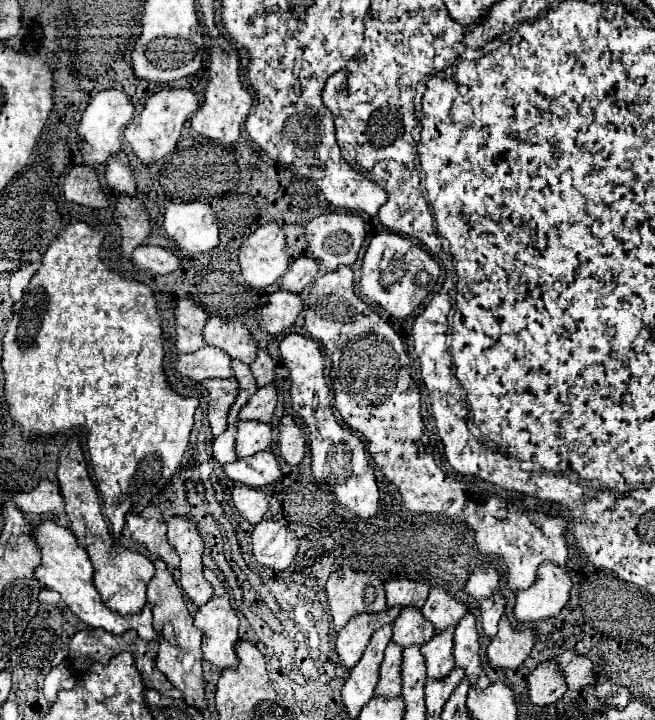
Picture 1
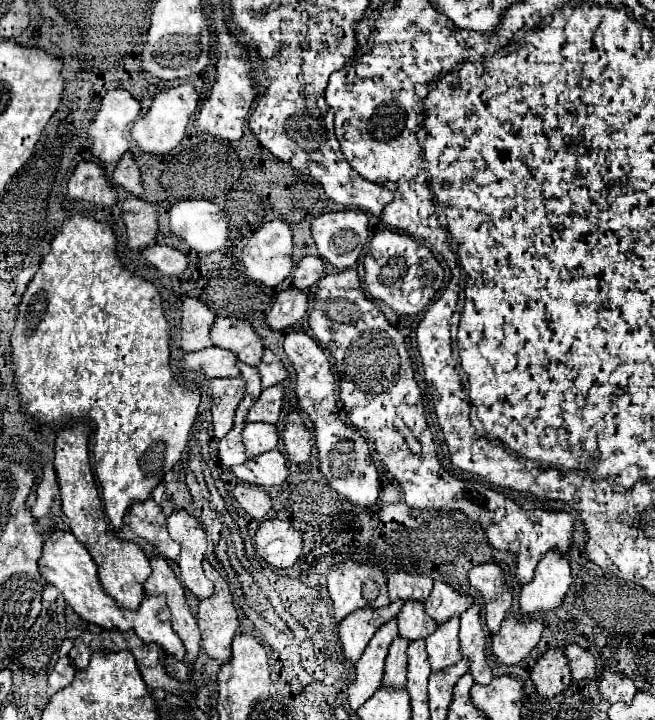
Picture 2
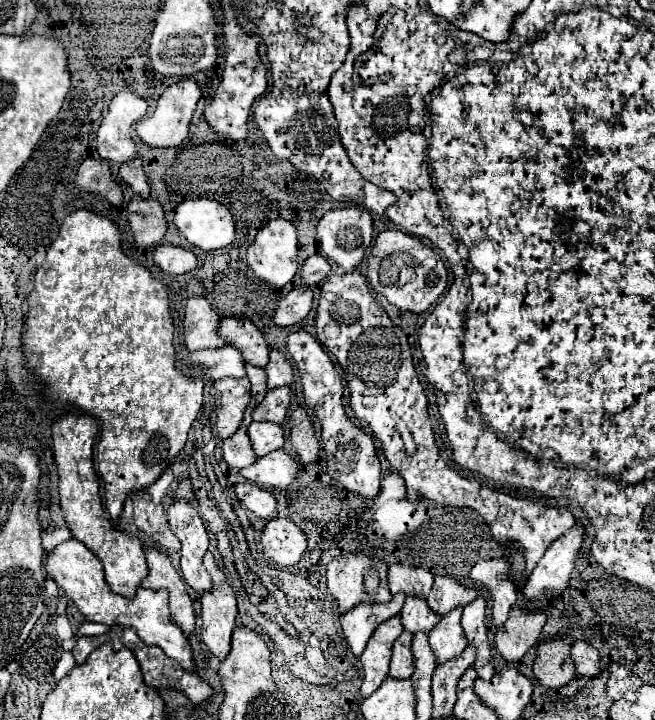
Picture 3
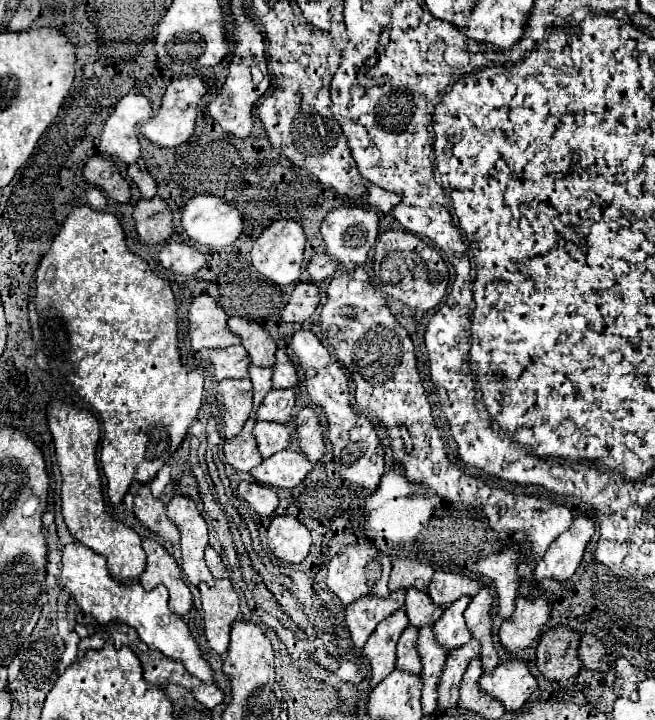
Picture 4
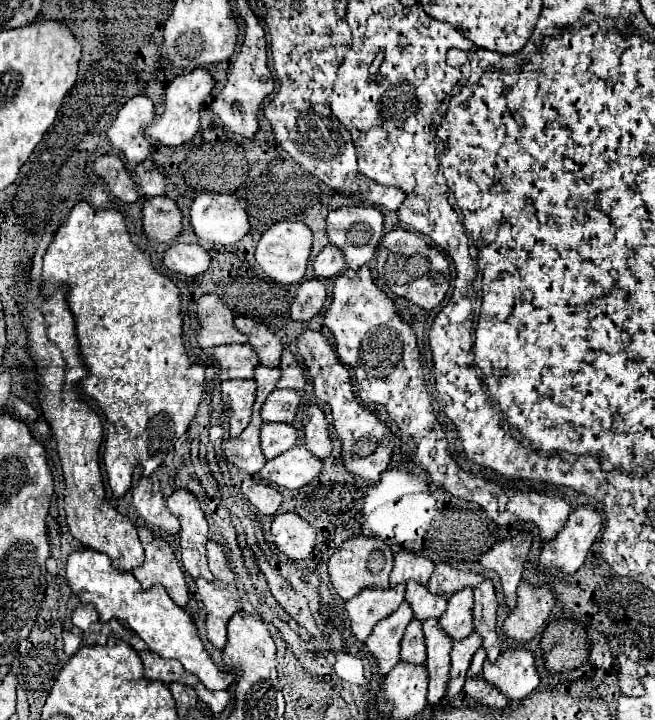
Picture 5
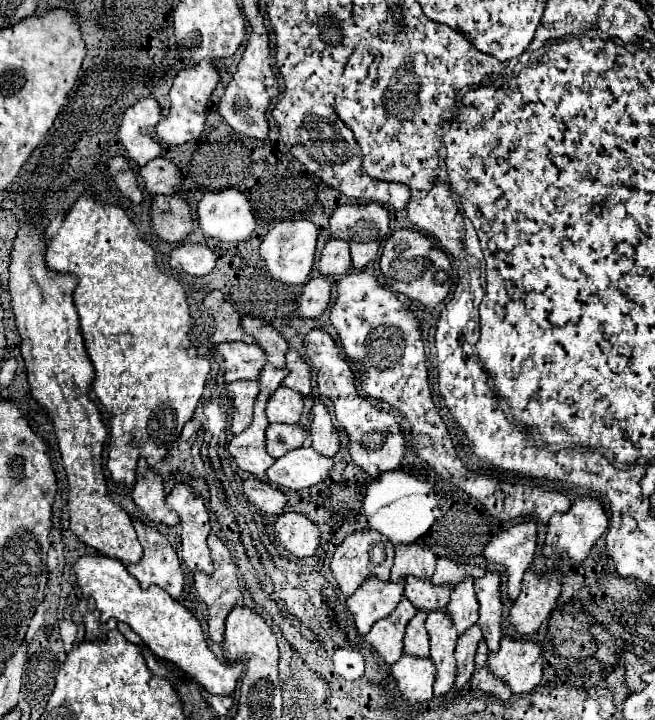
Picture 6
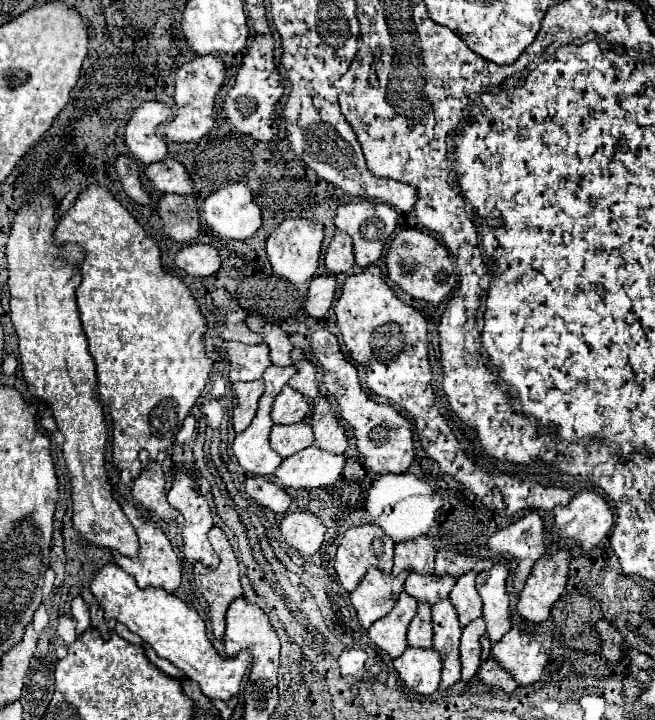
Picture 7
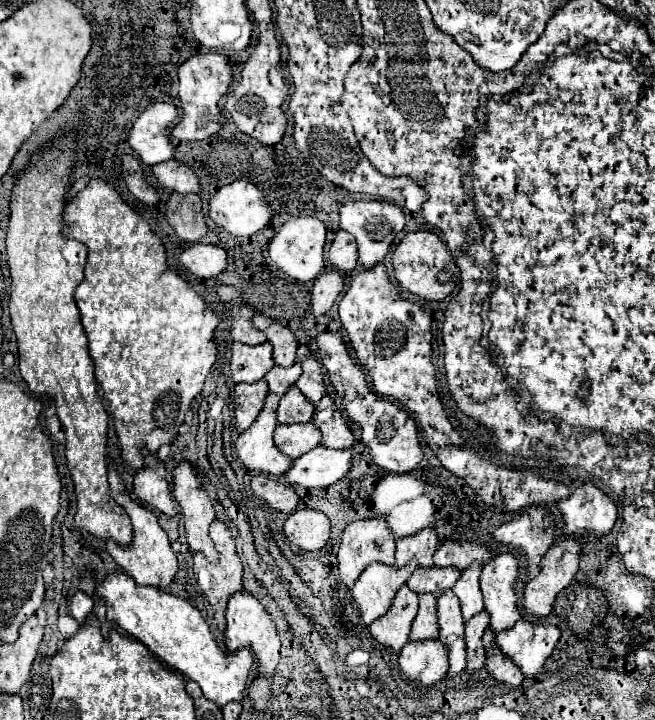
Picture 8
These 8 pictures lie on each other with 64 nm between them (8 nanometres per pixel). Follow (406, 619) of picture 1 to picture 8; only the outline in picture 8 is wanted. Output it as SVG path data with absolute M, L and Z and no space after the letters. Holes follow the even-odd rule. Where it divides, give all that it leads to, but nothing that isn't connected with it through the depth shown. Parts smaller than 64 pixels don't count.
M416 568L414 574L410 576L410 580L406 582L410 586L410 590L422 594L422 592L432 592L432 594L442 594L444 590L452 588L456 584L456 580L460 578L460 570L458 568Z

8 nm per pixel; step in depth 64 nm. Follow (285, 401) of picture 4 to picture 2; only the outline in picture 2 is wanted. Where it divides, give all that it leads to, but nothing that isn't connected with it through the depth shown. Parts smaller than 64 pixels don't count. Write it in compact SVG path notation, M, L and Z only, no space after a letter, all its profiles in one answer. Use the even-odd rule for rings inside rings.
M276 384L262 390L258 402L248 412L248 422L270 422L276 424L284 406L284 386Z

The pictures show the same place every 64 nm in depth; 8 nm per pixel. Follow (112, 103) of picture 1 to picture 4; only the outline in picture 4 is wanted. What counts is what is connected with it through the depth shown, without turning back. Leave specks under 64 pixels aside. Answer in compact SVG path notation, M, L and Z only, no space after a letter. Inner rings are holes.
M142 94L124 96L104 126L102 132L104 154L114 156L126 164L134 164L142 152L138 140L140 126L150 116L152 116L152 104L146 96Z

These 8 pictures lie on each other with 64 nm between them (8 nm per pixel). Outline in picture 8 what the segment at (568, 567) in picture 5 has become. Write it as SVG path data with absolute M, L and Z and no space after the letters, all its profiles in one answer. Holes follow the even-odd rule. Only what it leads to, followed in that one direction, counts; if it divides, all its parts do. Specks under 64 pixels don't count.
M592 482L578 486L574 494L560 500L558 510L564 516L566 534L592 530L596 536L602 536L610 532L618 520L614 500Z

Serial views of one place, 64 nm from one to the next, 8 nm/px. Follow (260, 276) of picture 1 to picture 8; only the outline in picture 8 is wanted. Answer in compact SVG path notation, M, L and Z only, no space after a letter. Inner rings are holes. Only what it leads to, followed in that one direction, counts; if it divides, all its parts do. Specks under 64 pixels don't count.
M312 216L304 218L292 218L288 220L280 232L272 238L268 250L272 262L288 276L292 276L298 282L310 282L314 280L322 268L324 268L324 244L326 244L326 226Z

